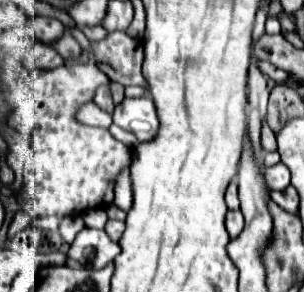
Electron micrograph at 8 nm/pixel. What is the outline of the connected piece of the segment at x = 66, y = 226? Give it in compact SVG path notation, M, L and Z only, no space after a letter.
M71 216L71 218L63 218L63 222L61 222L61 226L59 226L59 232L61 232L61 238L63 238L67 244L71 244L81 228L85 228L83 218L81 218L81 216Z

